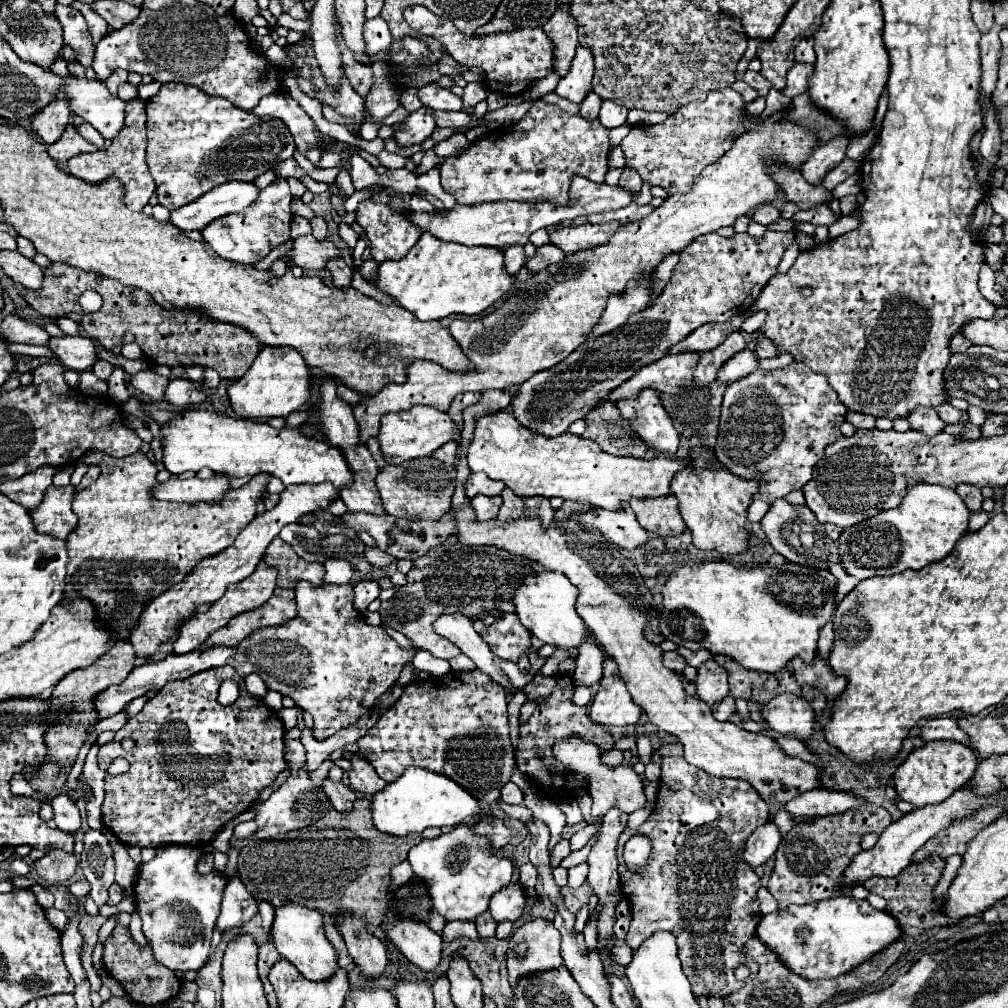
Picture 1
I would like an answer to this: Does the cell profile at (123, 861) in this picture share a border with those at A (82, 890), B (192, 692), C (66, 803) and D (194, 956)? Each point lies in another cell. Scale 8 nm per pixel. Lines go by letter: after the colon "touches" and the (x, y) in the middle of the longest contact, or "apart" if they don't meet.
A: apart
B: touches (116, 835)
C: apart
D: touches (137, 876)

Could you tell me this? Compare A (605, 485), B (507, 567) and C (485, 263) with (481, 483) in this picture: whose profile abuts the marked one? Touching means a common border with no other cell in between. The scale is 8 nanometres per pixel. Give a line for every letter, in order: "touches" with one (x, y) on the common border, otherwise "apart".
A: touches (490, 477)
B: apart
C: apart

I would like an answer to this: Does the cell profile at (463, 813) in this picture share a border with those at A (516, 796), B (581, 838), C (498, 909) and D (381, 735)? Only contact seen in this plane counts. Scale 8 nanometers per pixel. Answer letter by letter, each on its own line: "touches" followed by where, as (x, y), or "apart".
A: apart
B: apart
C: apart
D: touches (440, 773)

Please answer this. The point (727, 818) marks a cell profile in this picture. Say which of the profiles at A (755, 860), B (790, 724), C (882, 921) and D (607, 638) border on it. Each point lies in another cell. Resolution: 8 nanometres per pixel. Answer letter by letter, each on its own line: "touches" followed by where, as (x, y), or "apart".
A: touches (746, 842)
B: apart
C: touches (758, 924)
D: touches (725, 777)

